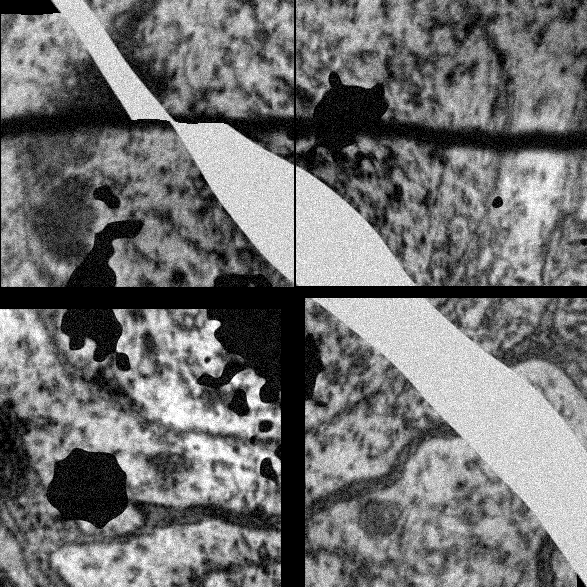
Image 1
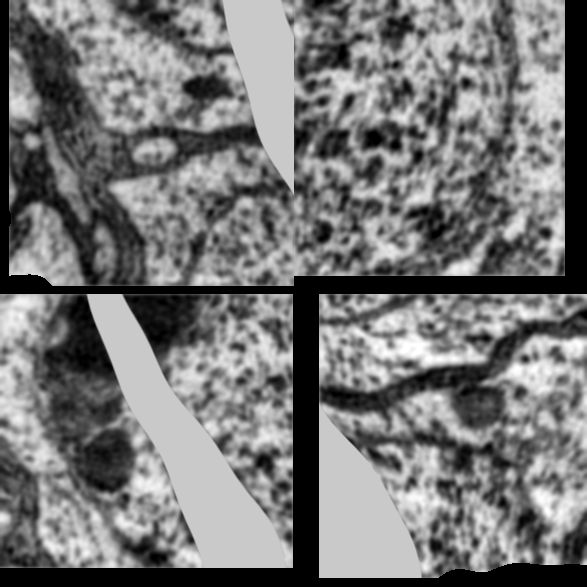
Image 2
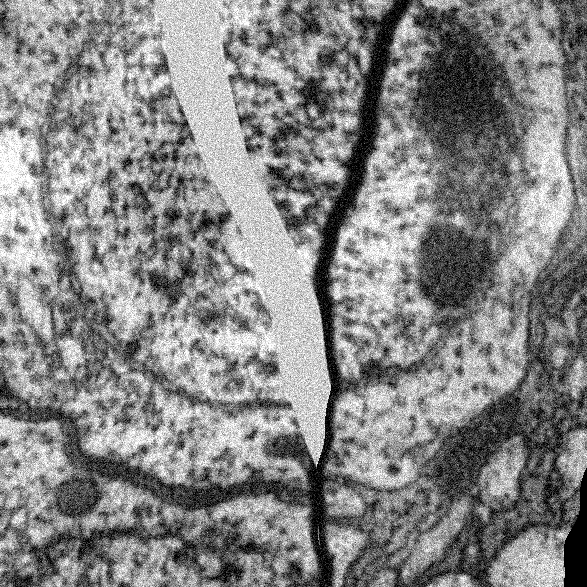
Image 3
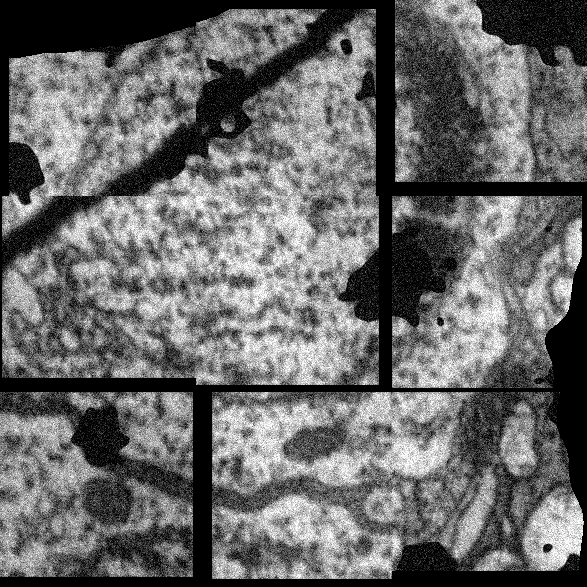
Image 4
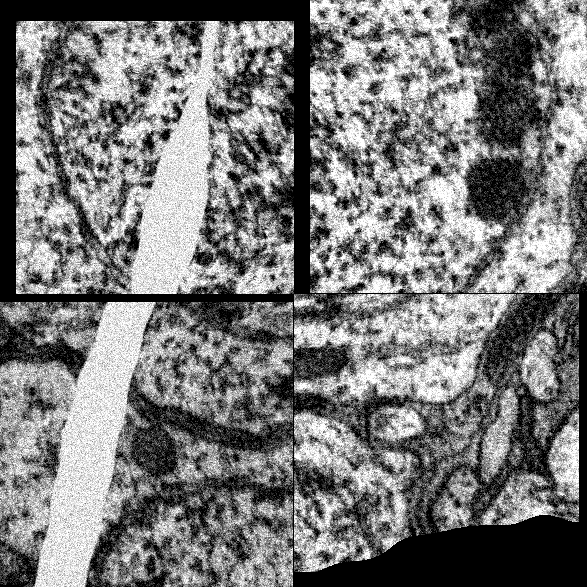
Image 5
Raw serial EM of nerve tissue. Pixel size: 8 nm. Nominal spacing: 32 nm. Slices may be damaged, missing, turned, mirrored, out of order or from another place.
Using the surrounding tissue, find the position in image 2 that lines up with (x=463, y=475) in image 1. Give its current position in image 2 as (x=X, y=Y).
(x=568, y=372)

